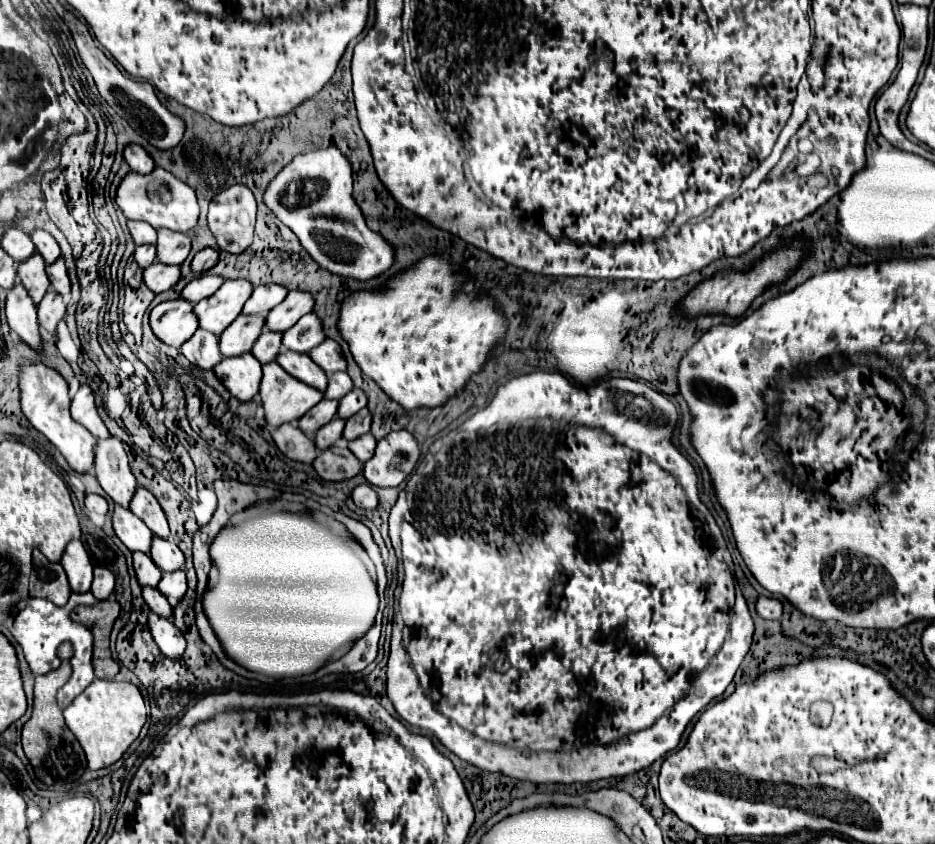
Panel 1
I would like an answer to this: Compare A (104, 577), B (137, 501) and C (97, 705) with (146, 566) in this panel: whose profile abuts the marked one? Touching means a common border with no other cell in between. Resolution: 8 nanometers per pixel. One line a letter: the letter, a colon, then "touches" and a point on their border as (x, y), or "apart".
A: apart
B: apart
C: apart

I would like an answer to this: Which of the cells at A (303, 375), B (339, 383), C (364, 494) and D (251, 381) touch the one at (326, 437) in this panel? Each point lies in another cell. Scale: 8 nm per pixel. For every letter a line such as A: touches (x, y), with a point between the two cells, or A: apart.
A: apart
B: apart
C: apart
D: apart

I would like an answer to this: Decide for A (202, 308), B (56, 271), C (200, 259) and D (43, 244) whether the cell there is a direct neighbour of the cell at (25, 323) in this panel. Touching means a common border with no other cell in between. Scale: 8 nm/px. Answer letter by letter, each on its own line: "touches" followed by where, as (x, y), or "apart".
A: apart
B: apart
C: apart
D: apart

